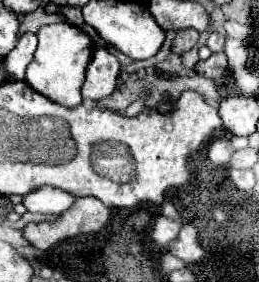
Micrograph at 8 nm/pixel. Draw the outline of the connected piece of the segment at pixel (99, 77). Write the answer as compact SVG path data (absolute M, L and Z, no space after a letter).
M95 49L91 65L87 67L87 79L81 87L83 99L101 101L117 89L121 65L115 55L105 49Z

